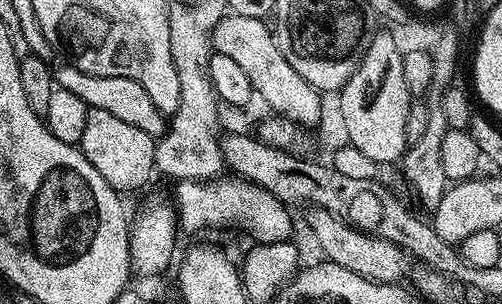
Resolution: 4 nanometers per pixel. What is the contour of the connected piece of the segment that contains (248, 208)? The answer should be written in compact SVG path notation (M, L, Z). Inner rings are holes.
M217 177L207 181L182 179L175 184L176 199L174 210L181 232L204 231L207 227L224 227L227 223L237 223L245 227L256 243L273 243L283 239L291 240L292 215L289 208L274 193L266 193L258 185L235 177Z

